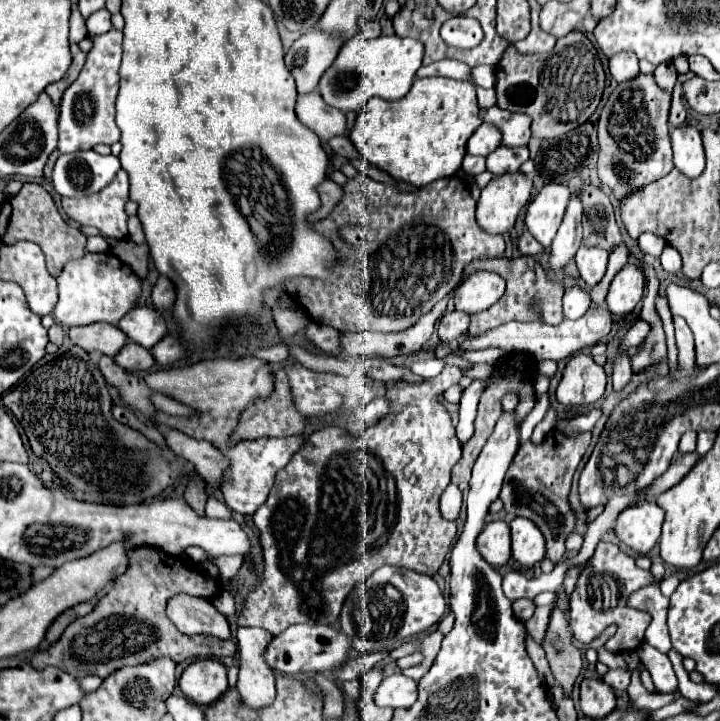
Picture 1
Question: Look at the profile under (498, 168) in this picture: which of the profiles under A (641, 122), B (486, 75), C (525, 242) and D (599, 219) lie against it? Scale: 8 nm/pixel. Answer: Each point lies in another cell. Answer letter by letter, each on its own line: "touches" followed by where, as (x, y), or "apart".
A: apart
B: apart
C: apart
D: apart

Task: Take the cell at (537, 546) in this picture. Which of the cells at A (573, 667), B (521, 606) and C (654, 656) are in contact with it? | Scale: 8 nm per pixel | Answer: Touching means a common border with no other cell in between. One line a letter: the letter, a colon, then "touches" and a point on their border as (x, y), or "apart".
A: apart
B: apart
C: apart

